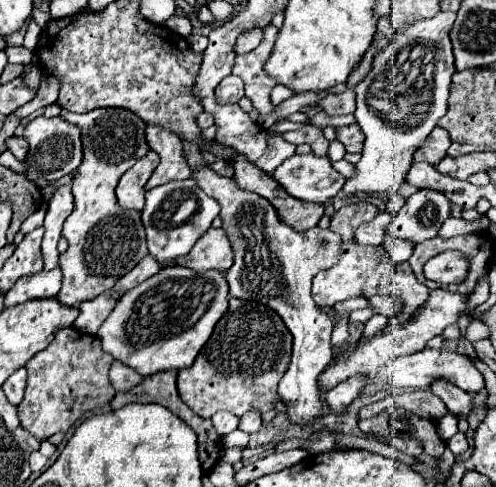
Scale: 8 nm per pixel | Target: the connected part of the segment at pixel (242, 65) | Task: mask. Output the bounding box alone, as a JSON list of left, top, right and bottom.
[232,24,278,114]

